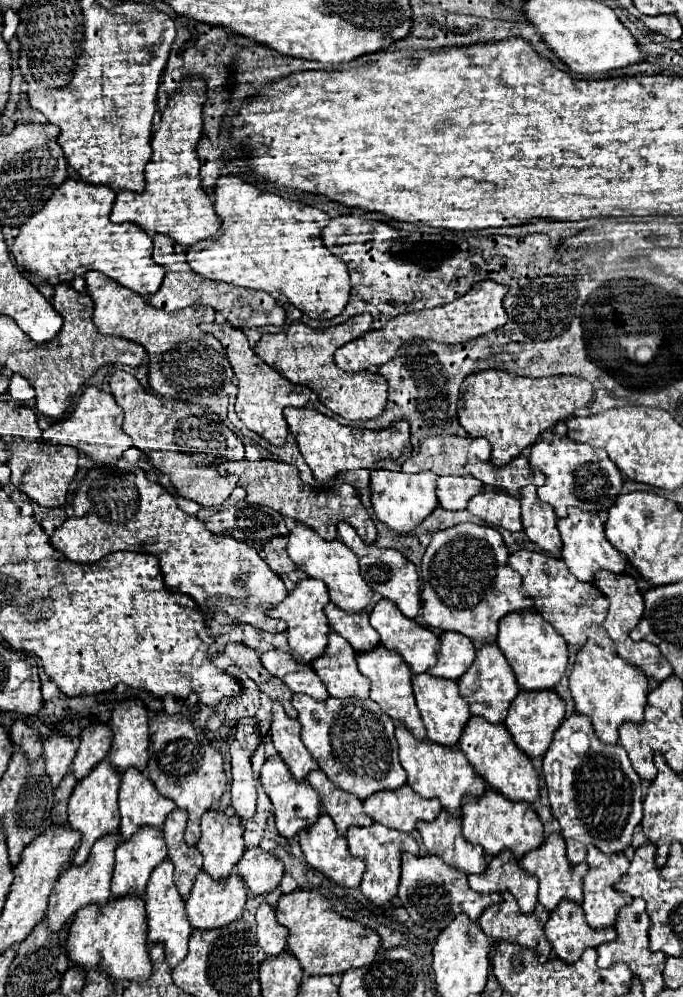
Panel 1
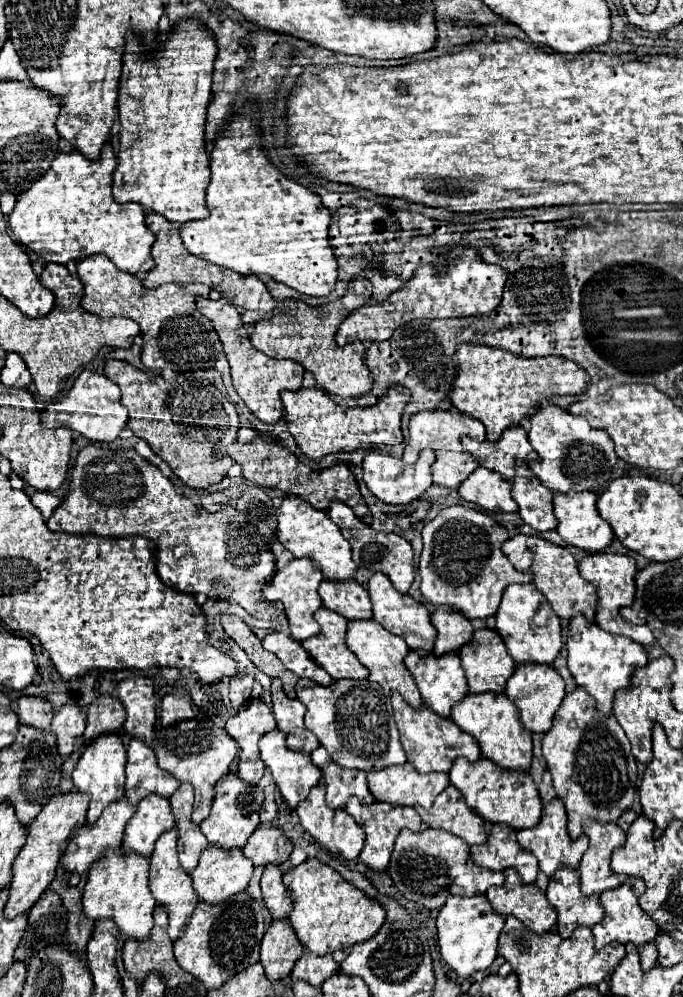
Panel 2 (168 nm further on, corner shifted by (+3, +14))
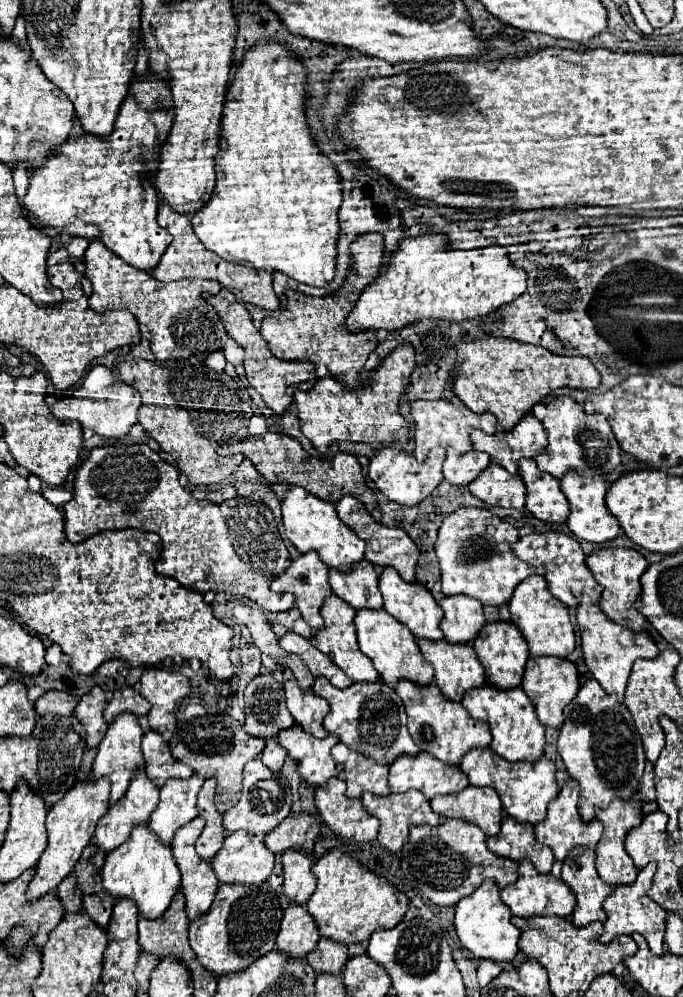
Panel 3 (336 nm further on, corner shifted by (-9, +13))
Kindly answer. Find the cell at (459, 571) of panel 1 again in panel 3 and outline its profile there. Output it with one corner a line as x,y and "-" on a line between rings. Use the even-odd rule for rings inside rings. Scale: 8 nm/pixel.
460,508
444,518
434,550
442,570
442,592
446,596
466,594
482,604
502,606
512,598
514,588
532,574
544,574
542,566
528,566
514,552
512,544
518,540
518,530
494,516
488,508

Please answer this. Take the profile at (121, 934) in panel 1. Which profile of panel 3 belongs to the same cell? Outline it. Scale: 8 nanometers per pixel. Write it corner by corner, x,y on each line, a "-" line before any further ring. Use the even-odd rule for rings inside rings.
146,824
136,826
122,846
108,852
102,866
102,884
114,898
132,898
144,918
160,918
180,886
180,872
172,856
172,846
160,842

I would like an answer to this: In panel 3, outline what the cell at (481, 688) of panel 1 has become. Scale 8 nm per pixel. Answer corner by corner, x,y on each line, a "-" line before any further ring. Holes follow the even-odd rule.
504,620
486,622
486,626
480,630
480,634
474,640
474,648
486,670
486,678
492,686
496,688
520,686
522,676
524,676
524,666
528,660
528,644
524,642
524,636
512,622
504,622

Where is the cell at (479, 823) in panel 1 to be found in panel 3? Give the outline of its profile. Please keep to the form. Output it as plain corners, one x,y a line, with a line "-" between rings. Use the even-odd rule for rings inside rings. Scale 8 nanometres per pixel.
476,748
476,750
470,750
462,758
460,768
470,778
472,786
496,788
502,798
502,806
504,806
506,814
510,814
518,822
530,822
530,824
542,822
546,818
550,800
554,800
558,796
556,766
546,756
532,760
532,762
508,762
490,748

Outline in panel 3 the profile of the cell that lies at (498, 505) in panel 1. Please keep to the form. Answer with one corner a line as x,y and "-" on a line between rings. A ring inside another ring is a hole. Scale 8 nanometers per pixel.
490,462
488,468
470,484
470,492
488,506
522,510
526,502
526,486
522,478
506,472
496,462

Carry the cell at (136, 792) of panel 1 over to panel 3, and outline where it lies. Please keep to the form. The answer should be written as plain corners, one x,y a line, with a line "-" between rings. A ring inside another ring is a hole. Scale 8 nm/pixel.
156,730
144,734
142,752
146,758
146,774
156,786
162,786
168,778
190,778
194,774
188,764
174,760
168,742

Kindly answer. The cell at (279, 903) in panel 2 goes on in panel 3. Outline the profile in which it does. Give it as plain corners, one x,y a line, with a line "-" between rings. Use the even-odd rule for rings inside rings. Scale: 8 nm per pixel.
286,850
282,856
284,866
284,894
290,902
306,904
316,888
316,876
312,874
312,852
304,850

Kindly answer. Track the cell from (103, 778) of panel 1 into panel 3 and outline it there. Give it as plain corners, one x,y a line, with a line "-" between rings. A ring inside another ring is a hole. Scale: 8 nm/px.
122,712
120,716
116,716
110,726
106,736
102,738
100,746
98,746
98,754
94,758
92,764
92,778
110,778
112,782
112,792
110,792
110,804
114,804
116,800
120,800
126,794
126,788
130,784
130,778
140,770
140,766
144,766
144,756
140,750
140,742
142,742
142,728
138,724
138,716
130,714
130,712

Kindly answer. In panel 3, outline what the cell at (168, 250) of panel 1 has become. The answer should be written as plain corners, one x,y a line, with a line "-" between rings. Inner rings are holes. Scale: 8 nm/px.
162,202
160,208
158,208
158,224
162,228
166,228
174,236
174,240
166,248
166,252
162,254
156,270
152,270
152,276
156,280
172,282
172,280
182,280
182,278
210,278
210,280
218,280
240,302
250,302
250,304
256,304
260,308
278,310
280,302
278,302
278,296
272,290
272,274
270,272
252,270
248,266
236,266
234,262
224,262
224,258
220,258
218,254
208,252
208,248
198,242
198,236
194,234
192,224
190,224
190,216
172,210
166,202

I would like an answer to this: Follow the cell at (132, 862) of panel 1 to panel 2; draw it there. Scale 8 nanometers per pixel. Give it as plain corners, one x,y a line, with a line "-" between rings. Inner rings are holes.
160,795
144,797
136,807
136,813
130,817
124,829
124,851
134,851
142,857
150,857
154,851
156,839
174,827
174,815
168,799

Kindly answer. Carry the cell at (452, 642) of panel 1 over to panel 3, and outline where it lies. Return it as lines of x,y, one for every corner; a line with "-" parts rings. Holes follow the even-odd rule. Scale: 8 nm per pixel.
444,596
440,600
440,608
444,610
440,628
450,644
472,642
486,622
482,606
474,598

